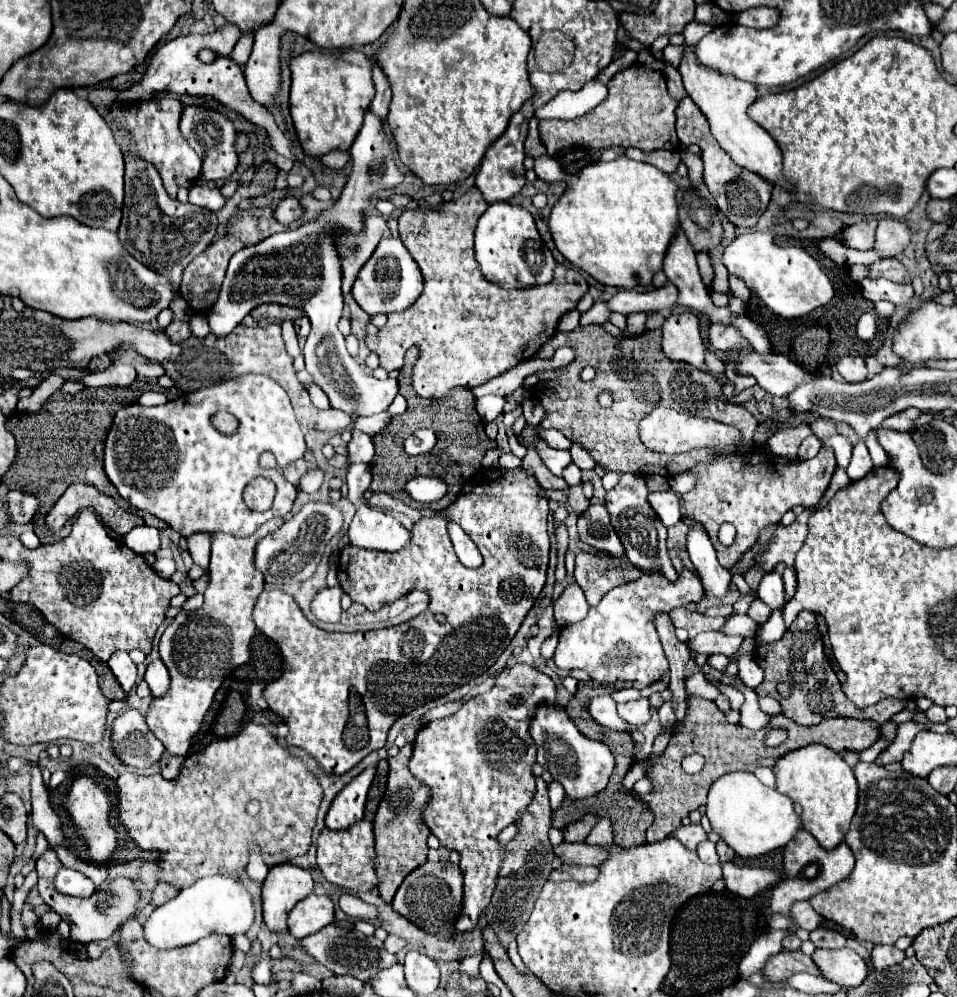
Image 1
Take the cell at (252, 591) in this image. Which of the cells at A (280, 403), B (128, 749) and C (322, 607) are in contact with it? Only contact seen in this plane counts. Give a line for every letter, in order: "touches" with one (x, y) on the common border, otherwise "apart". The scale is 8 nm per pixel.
A: touches (251, 533)
B: touches (153, 733)
C: apart

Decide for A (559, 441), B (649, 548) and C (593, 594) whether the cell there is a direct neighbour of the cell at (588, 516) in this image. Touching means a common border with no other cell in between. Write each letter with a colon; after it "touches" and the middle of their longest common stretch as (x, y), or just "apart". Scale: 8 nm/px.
A: apart
B: touches (614, 529)
C: touches (615, 556)

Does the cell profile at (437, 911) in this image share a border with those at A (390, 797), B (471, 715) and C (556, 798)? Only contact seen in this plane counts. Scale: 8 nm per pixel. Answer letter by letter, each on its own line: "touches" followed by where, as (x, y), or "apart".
A: touches (404, 878)
B: touches (463, 897)
C: apart

